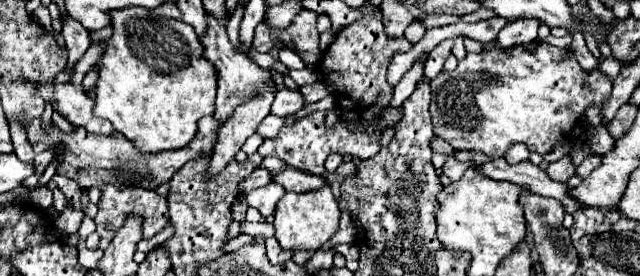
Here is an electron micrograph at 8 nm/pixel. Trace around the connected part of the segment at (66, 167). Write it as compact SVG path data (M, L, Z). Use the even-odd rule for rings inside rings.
M211 115L203 117L203 121L197 125L197 137L193 137L193 141L185 149L177 149L177 153L141 153L135 149L131 141L121 137L121 133L95 135L81 127L75 127L73 131L65 133L57 125L43 129L39 117L23 121L23 123L25 123L25 131L33 151L35 153L41 153L47 149L55 151L55 159L59 161L57 175L65 175L77 181L77 185L83 191L91 187L101 187L105 181L113 181L113 185L141 185L143 189L157 189L159 185L169 183L173 173L177 173L189 159L207 155L217 143L217 131L221 125Z

